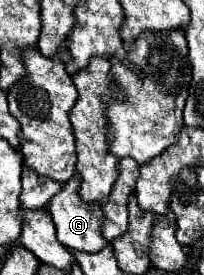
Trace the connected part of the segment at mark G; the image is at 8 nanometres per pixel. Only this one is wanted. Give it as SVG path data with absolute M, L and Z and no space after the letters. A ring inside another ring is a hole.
M72 177L68 183L64 183L62 191L50 201L50 215L58 231L58 241L64 243L70 249L84 251L84 253L98 253L102 247L108 245L108 241L102 237L102 223L104 223L104 213L100 205L96 203L86 203L78 195L80 191L80 177Z

